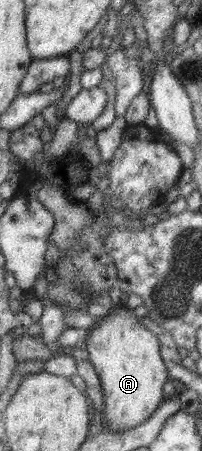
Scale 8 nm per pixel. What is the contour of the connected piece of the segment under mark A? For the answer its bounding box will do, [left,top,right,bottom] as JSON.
[85,306,168,432]

